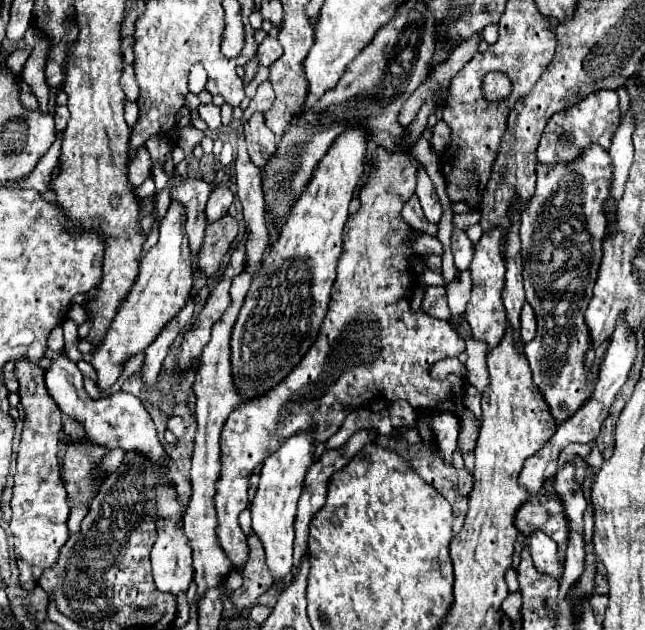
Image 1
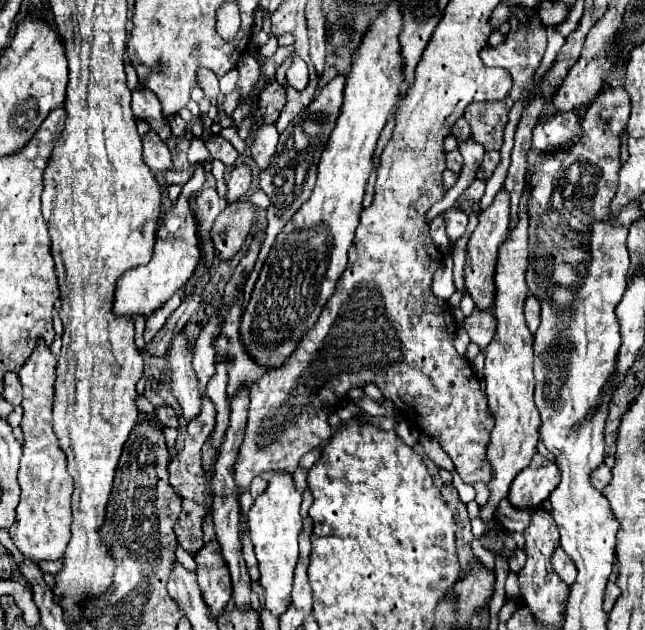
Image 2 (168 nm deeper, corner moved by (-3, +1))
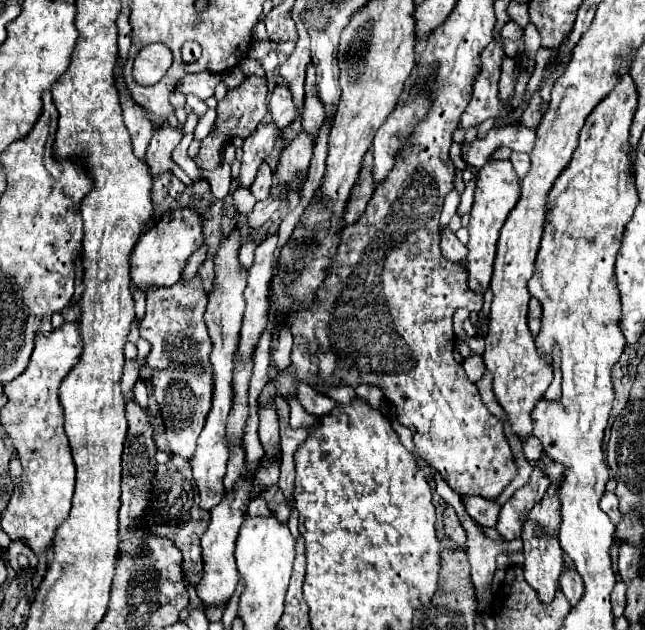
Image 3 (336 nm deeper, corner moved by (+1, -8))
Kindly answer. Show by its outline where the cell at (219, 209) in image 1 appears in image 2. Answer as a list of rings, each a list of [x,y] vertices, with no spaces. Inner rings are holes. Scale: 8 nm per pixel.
[[[246,164],[236,166],[236,168],[230,172],[230,180],[226,182],[226,202],[232,204],[232,202],[240,200],[240,198],[248,192],[250,182],[252,182],[250,168],[248,168]]]

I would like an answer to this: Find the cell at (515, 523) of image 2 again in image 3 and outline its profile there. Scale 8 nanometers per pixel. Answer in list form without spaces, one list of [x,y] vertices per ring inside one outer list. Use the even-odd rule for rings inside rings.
[[[462,495],[462,503],[468,511],[468,515],[482,527],[496,527],[500,505],[488,499],[482,499],[478,495]]]

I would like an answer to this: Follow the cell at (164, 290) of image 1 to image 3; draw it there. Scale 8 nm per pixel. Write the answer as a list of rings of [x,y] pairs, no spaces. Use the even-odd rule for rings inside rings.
[[[178,207],[172,211],[166,211],[156,225],[144,231],[144,237],[136,241],[136,251],[132,251],[132,269],[130,277],[136,287],[142,291],[148,291],[150,287],[170,287],[180,281],[180,275],[186,267],[188,257],[202,247],[204,233],[202,233],[202,221],[200,213],[194,207]]]

